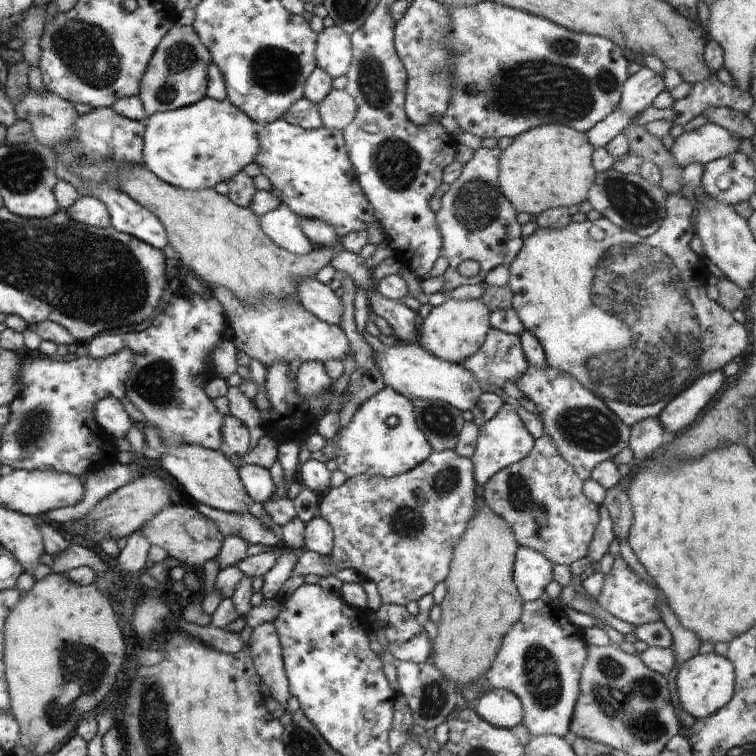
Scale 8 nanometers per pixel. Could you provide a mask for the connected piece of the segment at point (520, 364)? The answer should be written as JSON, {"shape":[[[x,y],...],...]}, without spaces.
{"shape":[[[492,327],[480,350],[460,364],[476,377],[484,390],[488,388],[488,382],[500,388],[505,382],[518,382],[530,365],[524,356],[520,337]]]}

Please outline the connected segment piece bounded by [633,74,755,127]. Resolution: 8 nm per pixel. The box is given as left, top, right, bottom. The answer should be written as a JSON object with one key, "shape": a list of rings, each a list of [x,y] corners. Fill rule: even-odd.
{"shape":[[[713,74],[707,81],[692,85],[689,94],[675,101],[670,108],[657,109],[650,105],[638,113],[633,122],[645,127],[652,120],[662,119],[668,120],[672,126],[684,126],[709,106],[725,106],[746,115],[754,103],[750,92],[736,88],[734,84],[722,84]]]}

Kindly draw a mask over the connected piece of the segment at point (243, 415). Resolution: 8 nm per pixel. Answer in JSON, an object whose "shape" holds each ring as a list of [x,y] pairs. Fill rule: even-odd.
{"shape":[[[229,386],[226,396],[229,400],[229,409],[232,416],[239,418],[248,427],[250,435],[248,453],[250,453],[255,449],[260,438],[264,436],[261,414],[258,408],[252,407],[251,400],[246,398],[239,386]]]}

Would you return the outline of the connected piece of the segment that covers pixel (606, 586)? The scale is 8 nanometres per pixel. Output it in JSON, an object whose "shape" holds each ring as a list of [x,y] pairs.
{"shape":[[[619,554],[615,557],[610,572],[603,577],[603,587],[596,602],[612,616],[636,626],[656,622],[661,618],[657,596],[654,588],[651,588],[647,582],[636,575]]]}

